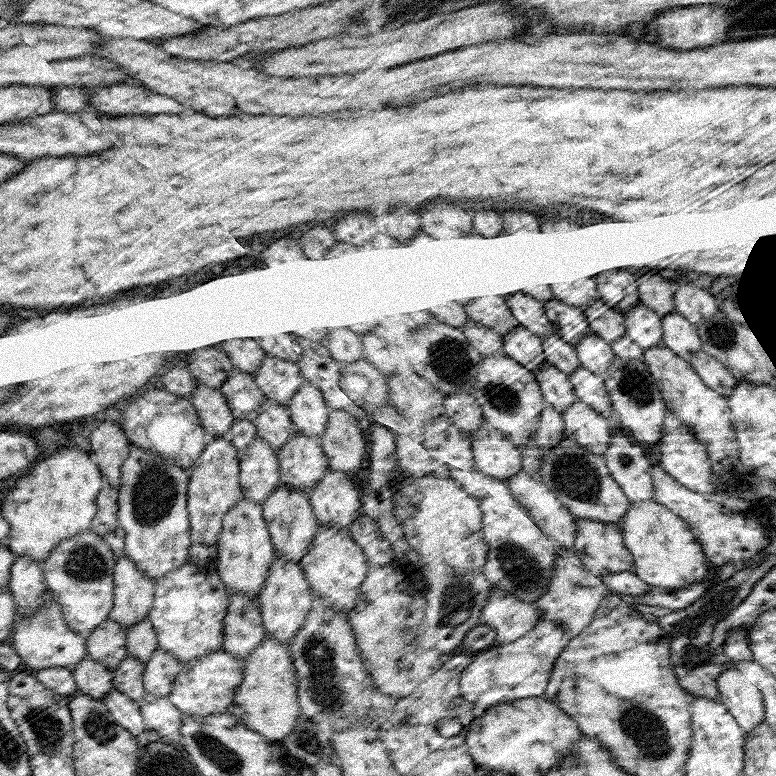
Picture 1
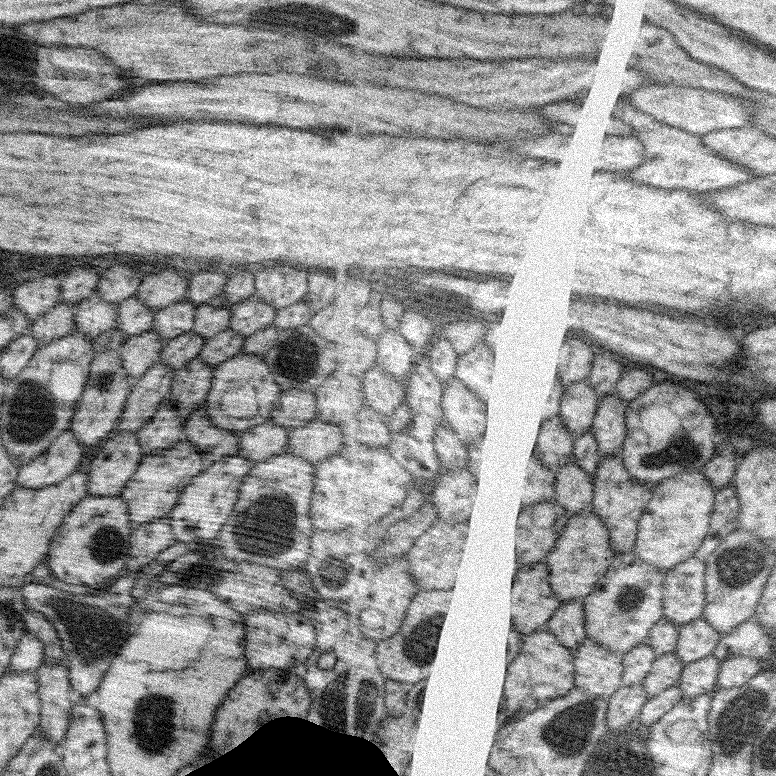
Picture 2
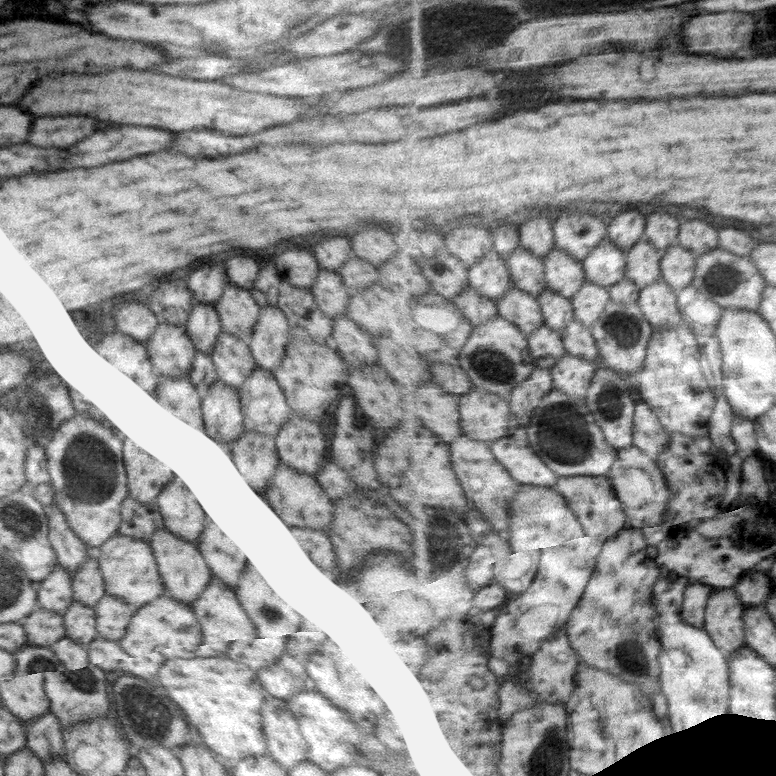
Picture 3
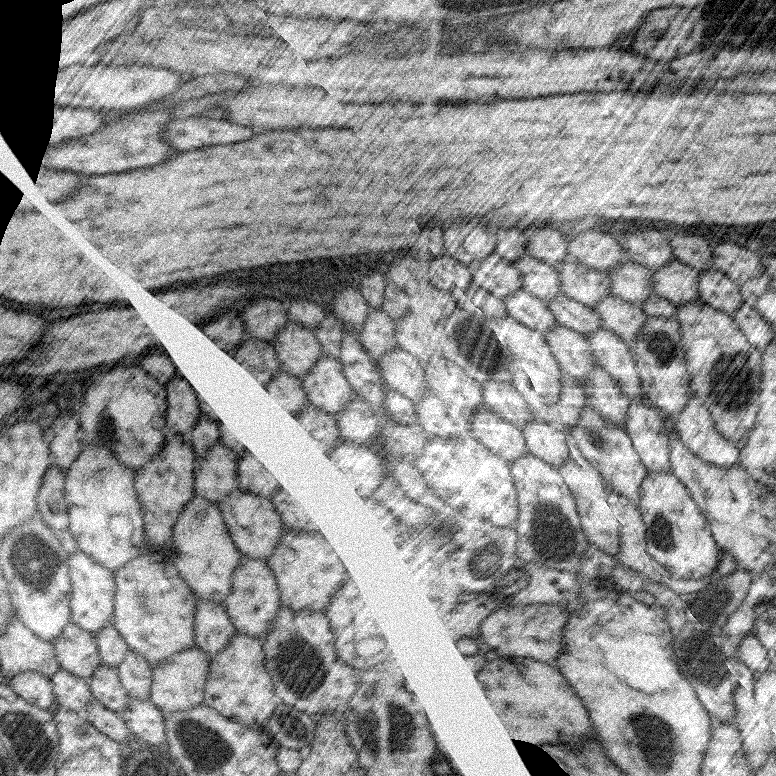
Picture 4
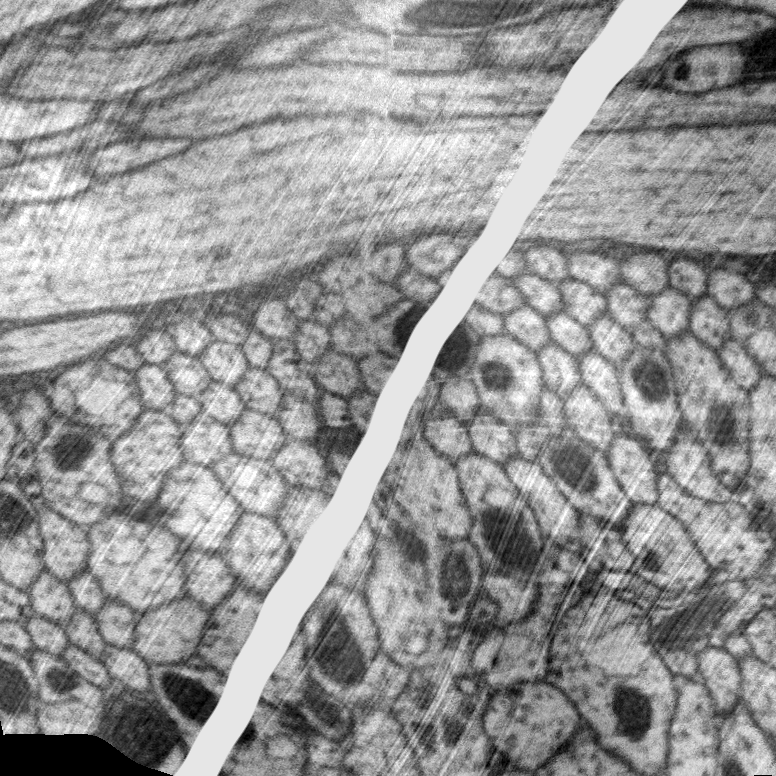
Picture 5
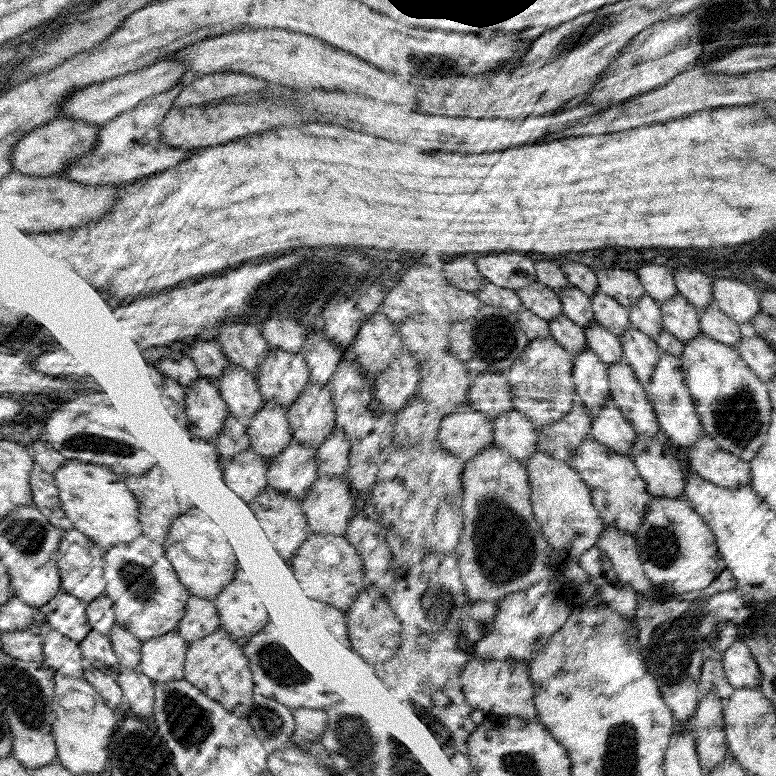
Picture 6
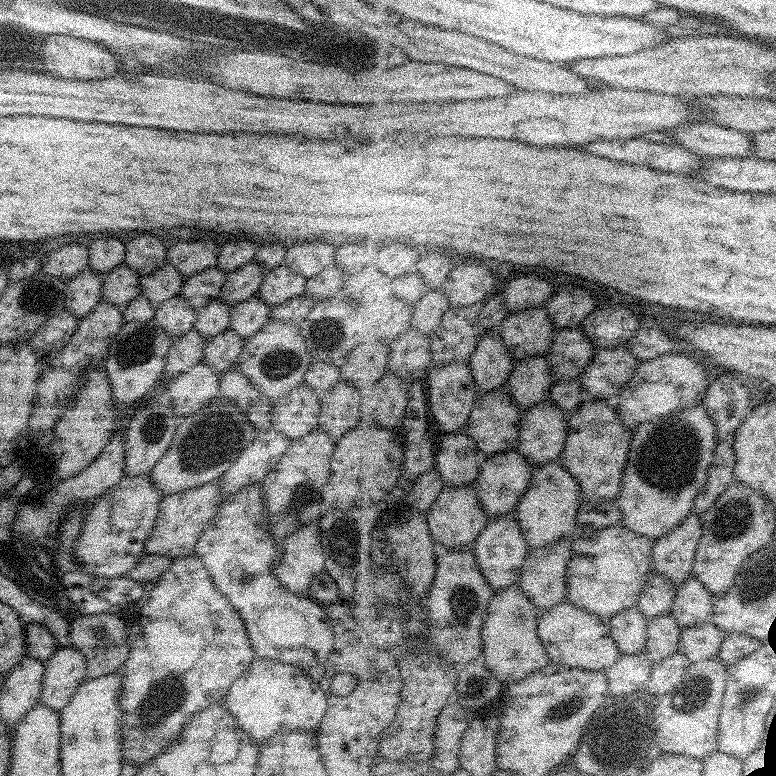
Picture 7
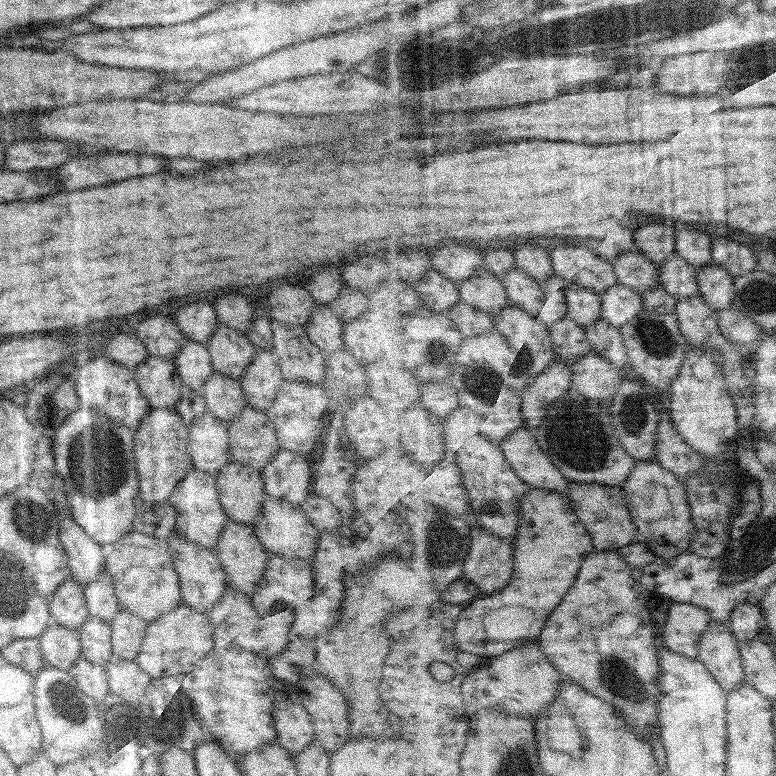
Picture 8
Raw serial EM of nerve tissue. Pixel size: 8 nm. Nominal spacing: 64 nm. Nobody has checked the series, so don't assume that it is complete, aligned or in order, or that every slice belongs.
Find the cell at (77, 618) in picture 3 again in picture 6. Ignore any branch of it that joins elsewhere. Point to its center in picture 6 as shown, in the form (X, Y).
(97, 652)

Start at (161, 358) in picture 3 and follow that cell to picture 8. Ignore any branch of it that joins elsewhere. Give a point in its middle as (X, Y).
(160, 380)

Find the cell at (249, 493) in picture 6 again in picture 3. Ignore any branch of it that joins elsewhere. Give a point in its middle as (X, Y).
(222, 409)

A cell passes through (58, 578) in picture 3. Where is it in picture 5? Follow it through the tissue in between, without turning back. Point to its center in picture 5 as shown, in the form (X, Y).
(51, 599)

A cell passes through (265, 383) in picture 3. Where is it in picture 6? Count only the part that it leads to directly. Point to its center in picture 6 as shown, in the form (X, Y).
(293, 471)

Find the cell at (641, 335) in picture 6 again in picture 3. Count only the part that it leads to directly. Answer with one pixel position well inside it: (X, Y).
(591, 303)

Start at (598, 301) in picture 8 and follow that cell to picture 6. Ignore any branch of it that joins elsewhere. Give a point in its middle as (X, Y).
(608, 345)

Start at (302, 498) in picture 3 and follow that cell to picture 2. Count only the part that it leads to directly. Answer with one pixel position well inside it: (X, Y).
(440, 558)

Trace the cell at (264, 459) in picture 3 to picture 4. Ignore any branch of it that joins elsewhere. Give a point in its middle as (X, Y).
(256, 527)

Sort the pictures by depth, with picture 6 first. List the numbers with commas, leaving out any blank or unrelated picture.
6, 2, 4, 5, 1, 7, 8, 3

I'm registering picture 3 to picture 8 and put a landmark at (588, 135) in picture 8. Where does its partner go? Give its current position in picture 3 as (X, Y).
(605, 97)

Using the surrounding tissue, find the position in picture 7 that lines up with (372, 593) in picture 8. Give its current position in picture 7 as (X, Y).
(406, 600)

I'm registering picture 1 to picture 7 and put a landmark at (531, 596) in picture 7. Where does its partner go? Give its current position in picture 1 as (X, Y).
(251, 638)

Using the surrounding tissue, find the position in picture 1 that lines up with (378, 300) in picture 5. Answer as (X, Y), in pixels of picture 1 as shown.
(413, 324)

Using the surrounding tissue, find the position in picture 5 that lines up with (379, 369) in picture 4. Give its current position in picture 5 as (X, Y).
(315, 379)

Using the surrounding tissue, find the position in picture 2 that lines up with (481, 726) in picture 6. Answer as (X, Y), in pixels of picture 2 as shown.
(294, 681)

